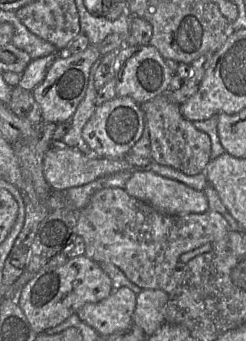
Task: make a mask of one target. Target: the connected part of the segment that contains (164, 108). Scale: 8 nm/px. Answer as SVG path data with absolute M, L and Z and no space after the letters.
M160 95L139 105L149 130L152 161L176 169L188 176L204 173L206 166L211 161L209 136L198 131L192 122L185 119L180 112L180 106L171 103L166 95Z

